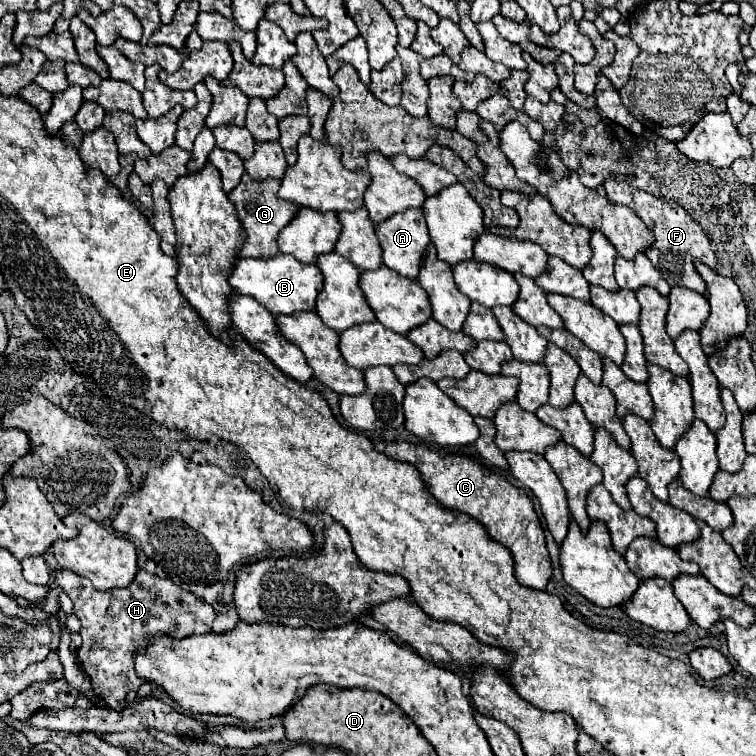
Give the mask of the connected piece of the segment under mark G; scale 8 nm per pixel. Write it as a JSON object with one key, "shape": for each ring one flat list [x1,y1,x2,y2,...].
{"shape":[[244,173,242,179,240,179,240,185,230,191,228,197,234,203,236,213,240,217,240,223,242,223,242,229,246,233,246,239,244,239,244,245,242,245,242,251,240,251,242,257,266,257,268,259,270,255,278,253,276,237,278,237,280,229,284,225,288,225,290,219,298,211,298,205,294,205,290,201,284,201,276,195,278,185,280,185,278,179,254,181,248,173]]}

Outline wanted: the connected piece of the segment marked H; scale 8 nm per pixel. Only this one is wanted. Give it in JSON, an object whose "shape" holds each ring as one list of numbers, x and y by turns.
{"shape":[[160,567,142,569,140,575,126,589,110,589,98,591,86,577,76,575,68,569,60,569,56,573,58,585,74,603,74,615,80,619,82,629,82,645,76,651,82,669,92,681,94,693,98,693,108,707,120,711,124,709,124,697,130,691,136,691,140,685,148,683,138,679,134,669,136,653,144,651,144,647,152,645,152,639,160,635,168,635,172,639,184,639,190,635,210,633,212,621,216,617,214,609,196,599,188,589,178,587,170,579,162,579,164,575]]}

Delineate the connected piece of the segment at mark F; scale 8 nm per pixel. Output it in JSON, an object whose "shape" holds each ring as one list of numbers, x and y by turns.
{"shape":[[606,181,604,185,604,191,606,191,606,197,616,203,616,205,626,205,630,207,632,211,636,211,636,215,652,229,656,241,652,247,648,247,648,259,656,265,656,269,662,273,664,279,668,279,668,283,674,287,674,285,684,285,684,287,690,287,698,293,706,293,706,283,702,281,702,277,696,273,694,265,692,265,692,259,698,259,702,261,704,265,708,267,714,267,716,265,716,257,714,257,714,251,710,247,710,241,706,237,706,233,702,231,702,227,690,217,690,213,680,205,676,203,674,199,664,199,664,197,654,197,654,195,648,195,646,191,640,191,640,189,634,189,632,185,628,183,620,183,620,181]]}

